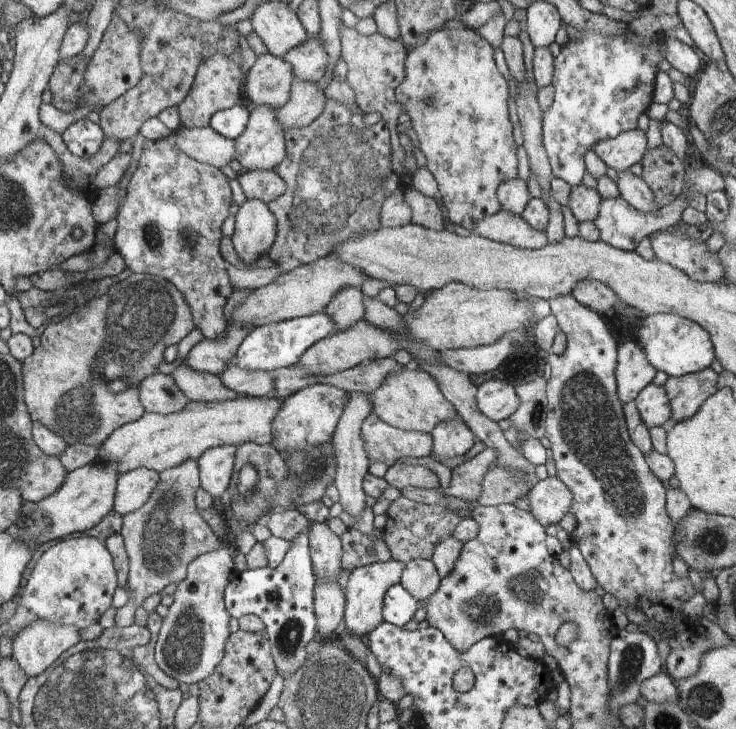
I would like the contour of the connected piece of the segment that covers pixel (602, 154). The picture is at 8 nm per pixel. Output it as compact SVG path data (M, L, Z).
M639 128L626 130L617 138L601 141L593 152L618 173L630 170L641 162L647 149L647 136Z

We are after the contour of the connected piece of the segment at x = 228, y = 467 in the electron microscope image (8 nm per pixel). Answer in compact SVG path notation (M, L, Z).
M236 446L213 447L197 460L201 465L202 490L213 498L222 498L229 488L236 450Z

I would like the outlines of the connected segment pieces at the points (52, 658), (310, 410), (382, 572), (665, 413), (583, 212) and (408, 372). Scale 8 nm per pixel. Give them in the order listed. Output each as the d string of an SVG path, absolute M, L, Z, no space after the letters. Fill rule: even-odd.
M35 621L30 627L25 627L13 640L14 651L13 651L13 660L19 664L23 669L23 672L27 675L28 678L36 677L45 670L48 670L64 652L66 652L72 646L78 644L81 640L79 629L76 626L65 626L65 625L56 625L51 624L48 621Z
M323 383L309 385L292 394L283 400L281 411L274 420L273 446L284 455L288 451L310 450L317 445L332 441L336 434L337 423L348 402L349 396L344 390Z
M394 559L388 562L378 561L353 570L348 584L346 584L345 612L343 615L344 620L346 620L346 631L364 638L384 622L385 596L391 587L401 583L404 571L405 565Z
M648 384L642 388L634 402L643 424L649 430L653 427L662 427L671 418L671 407L663 386Z
M581 183L572 186L568 206L578 223L595 222L603 200L596 189L589 188Z
M411 365L410 368L403 366L401 372L390 374L382 386L372 393L371 399L374 414L383 422L404 431L421 431L431 434L435 427L447 421L454 421L458 416L457 410L441 392L437 381L428 372L422 371L414 365Z

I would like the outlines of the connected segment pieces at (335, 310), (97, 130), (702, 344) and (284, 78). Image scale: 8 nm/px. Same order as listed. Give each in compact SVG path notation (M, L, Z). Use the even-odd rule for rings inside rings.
M351 285L342 288L334 296L334 300L330 302L324 312L332 316L337 324L336 331L347 330L363 319L365 314L364 298L360 288Z
M82 115L61 135L66 147L72 154L78 156L78 158L89 159L98 153L106 138L102 128L98 124L94 124L90 120L84 120Z
M676 314L644 316L640 328L636 330L636 338L650 365L656 371L666 373L668 377L682 377L702 371L709 368L715 358L708 332L693 321Z
M268 52L258 57L246 74L246 98L278 110L289 103L295 79L293 66Z

